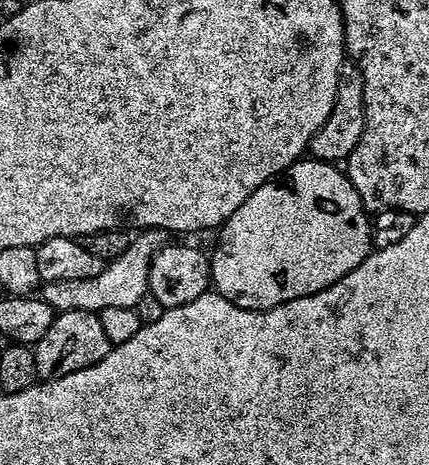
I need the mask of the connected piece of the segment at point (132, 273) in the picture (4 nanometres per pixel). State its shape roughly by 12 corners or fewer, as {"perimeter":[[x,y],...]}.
{"perimeter":[[140,232],[93,279],[46,282],[56,313],[134,309],[162,232]]}

